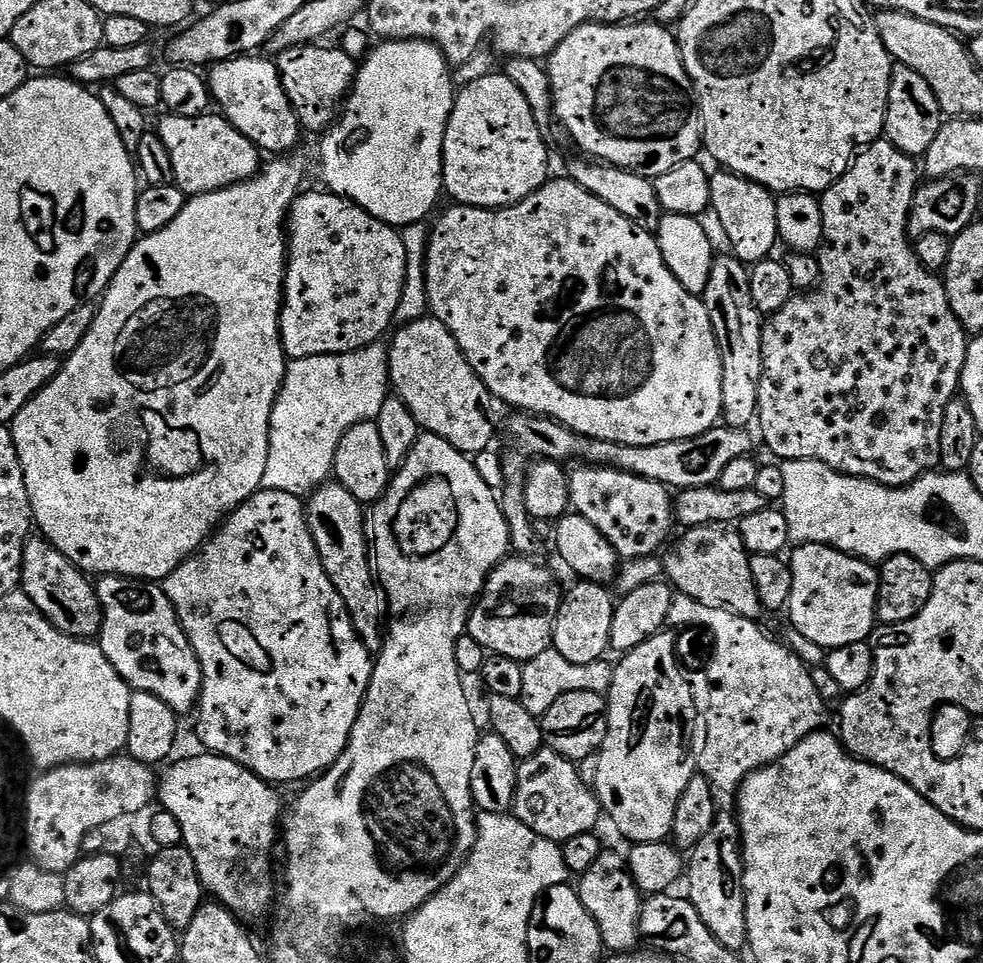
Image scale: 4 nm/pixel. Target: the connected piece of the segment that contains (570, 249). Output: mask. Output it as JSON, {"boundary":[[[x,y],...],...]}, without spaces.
{"boundary":[[[565,178],[565,180],[549,179],[548,183],[543,184],[534,194],[530,194],[524,200],[517,202],[517,204],[511,204],[508,208],[451,207],[446,209],[440,217],[437,215],[435,217],[435,220],[437,219],[436,225],[431,225],[430,228],[428,246],[424,257],[424,285],[428,291],[428,307],[431,315],[435,319],[441,320],[446,326],[446,330],[450,330],[450,334],[454,338],[454,342],[458,342],[466,362],[470,362],[470,366],[475,370],[476,376],[482,381],[485,389],[491,395],[493,392],[502,403],[509,404],[512,410],[519,410],[524,414],[555,420],[563,428],[568,428],[572,432],[578,433],[579,436],[588,436],[592,440],[605,440],[606,442],[625,444],[626,446],[658,446],[662,442],[678,442],[679,440],[694,438],[698,434],[708,432],[721,423],[722,354],[718,354],[718,342],[714,338],[714,326],[710,326],[710,314],[706,314],[706,306],[703,299],[687,292],[682,286],[682,282],[678,282],[678,278],[674,278],[674,274],[668,269],[666,262],[662,258],[662,250],[658,246],[653,233],[634,226],[634,222],[630,222],[630,218],[618,214],[618,210],[614,210],[614,206],[606,206],[606,202],[602,202],[602,198],[594,198],[594,194],[590,194],[585,188],[578,186],[575,180],[571,178]]]}

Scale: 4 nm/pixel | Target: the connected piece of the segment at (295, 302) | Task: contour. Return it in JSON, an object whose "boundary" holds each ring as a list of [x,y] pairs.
{"boundary":[[[327,190],[319,191],[305,191],[297,196],[286,225],[288,263],[284,269],[280,337],[289,361],[331,356],[334,352],[356,352],[377,343],[380,335],[393,325],[408,265],[403,237],[393,225],[374,218],[345,197]]]}

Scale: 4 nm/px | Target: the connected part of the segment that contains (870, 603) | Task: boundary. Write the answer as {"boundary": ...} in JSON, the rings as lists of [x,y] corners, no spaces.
{"boundary":[[[825,544],[797,545],[789,555],[791,594],[786,609],[792,628],[825,650],[863,643],[876,626],[879,571],[869,561]]]}

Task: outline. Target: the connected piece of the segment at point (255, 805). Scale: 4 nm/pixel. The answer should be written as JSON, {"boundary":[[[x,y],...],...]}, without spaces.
{"boundary":[[[203,755],[188,756],[185,760],[173,759],[161,776],[159,773],[158,804],[160,800],[159,807],[174,814],[182,825],[183,847],[194,858],[194,866],[198,866],[198,878],[205,893],[237,920],[253,926],[271,914],[272,903],[278,900],[278,884],[272,881],[272,847],[275,844],[277,847],[278,829],[282,824],[280,796],[276,793],[279,791],[230,758]]]}

